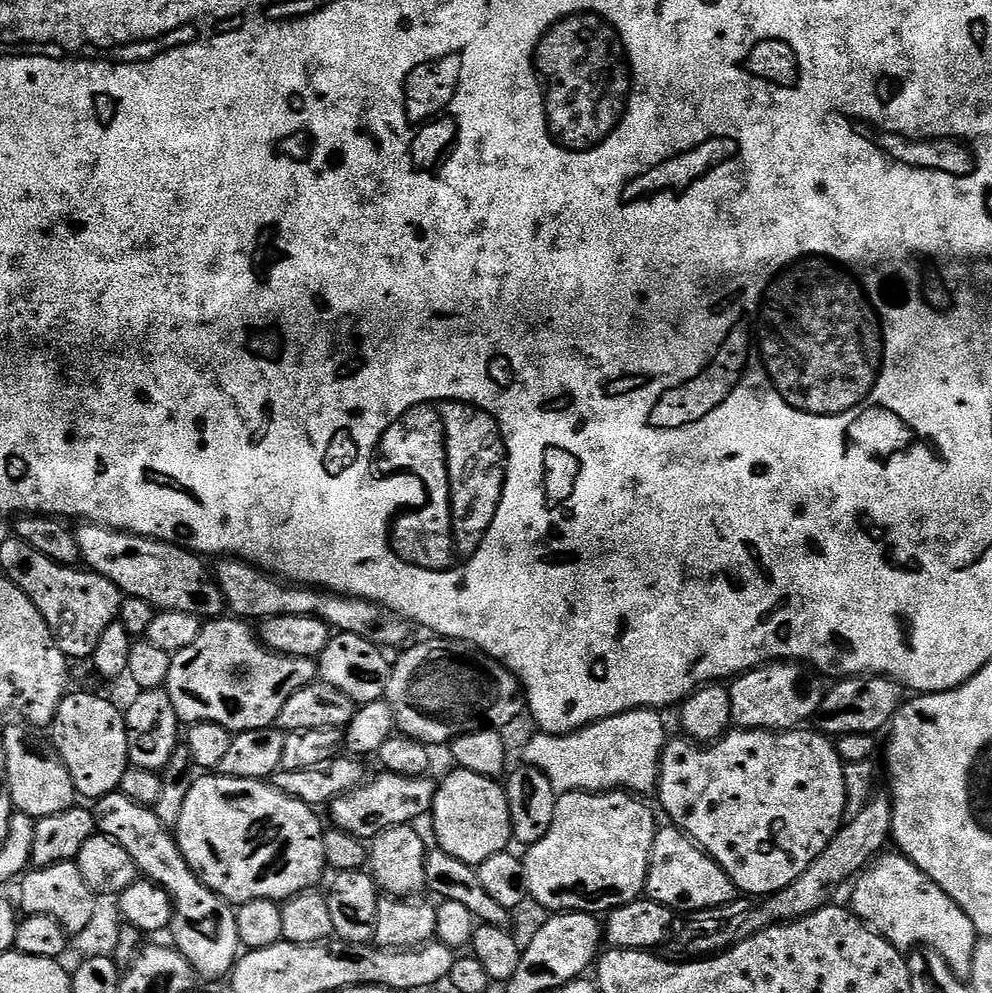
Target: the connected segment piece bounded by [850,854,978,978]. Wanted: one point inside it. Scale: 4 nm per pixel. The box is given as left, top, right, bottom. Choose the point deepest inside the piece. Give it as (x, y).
(896, 899)

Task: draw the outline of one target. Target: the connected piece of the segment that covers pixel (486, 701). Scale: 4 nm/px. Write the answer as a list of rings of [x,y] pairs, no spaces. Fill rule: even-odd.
[[[428,638],[425,644],[413,643],[403,649],[404,656],[394,660],[392,673],[388,675],[388,685],[384,691],[384,699],[388,701],[392,711],[393,725],[399,735],[409,736],[419,744],[435,746],[447,745],[459,736],[470,735],[484,729],[501,729],[515,725],[516,720],[526,708],[524,693],[519,680],[513,672],[502,664],[481,655],[479,651],[454,640]]]

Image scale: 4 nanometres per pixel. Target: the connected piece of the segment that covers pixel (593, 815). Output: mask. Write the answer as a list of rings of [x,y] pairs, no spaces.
[[[623,790],[615,792],[566,792],[557,799],[554,810],[554,822],[550,822],[550,830],[546,830],[546,838],[539,840],[537,844],[531,845],[527,849],[528,853],[523,853],[524,873],[526,874],[526,886],[529,897],[532,897],[547,908],[549,913],[559,914],[561,912],[590,912],[593,914],[607,914],[613,908],[626,906],[630,902],[641,899],[645,895],[644,883],[648,881],[648,863],[650,854],[654,846],[654,838],[658,831],[658,823],[652,817],[652,812],[643,804],[643,799],[629,794]]]

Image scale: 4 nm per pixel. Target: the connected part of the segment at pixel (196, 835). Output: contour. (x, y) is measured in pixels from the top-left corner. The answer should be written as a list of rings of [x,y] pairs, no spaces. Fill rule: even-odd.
[[[219,774],[201,776],[204,776],[201,780],[200,777],[193,779],[190,794],[186,794],[182,818],[178,818],[174,835],[190,870],[208,889],[217,892],[229,904],[239,906],[251,900],[283,902],[319,885],[316,883],[326,873],[326,828],[320,825],[313,805],[290,798],[263,780],[243,780]]]

